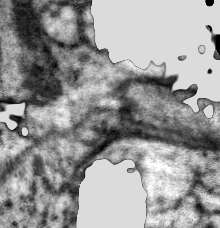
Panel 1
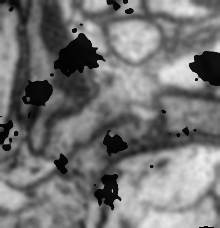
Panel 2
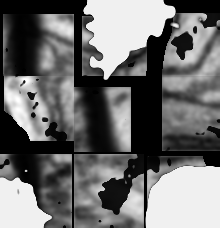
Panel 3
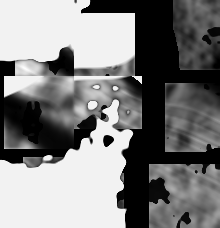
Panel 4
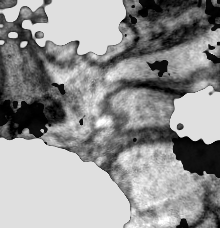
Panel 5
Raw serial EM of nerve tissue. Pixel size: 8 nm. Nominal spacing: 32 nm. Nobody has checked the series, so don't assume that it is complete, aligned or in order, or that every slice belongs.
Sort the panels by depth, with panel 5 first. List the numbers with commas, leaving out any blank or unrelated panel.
5, 4, 1, 2, 3

